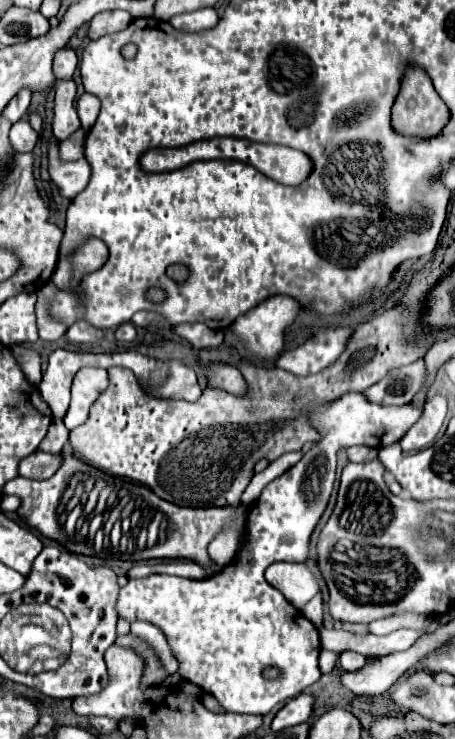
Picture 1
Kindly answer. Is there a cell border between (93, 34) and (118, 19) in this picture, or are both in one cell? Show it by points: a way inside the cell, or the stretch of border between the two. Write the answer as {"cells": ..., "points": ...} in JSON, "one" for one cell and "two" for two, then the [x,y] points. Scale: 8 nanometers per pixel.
{"cells":"one","points":[[104,20]]}

